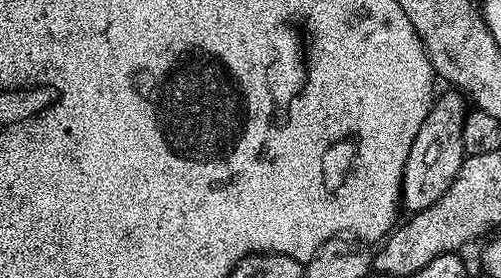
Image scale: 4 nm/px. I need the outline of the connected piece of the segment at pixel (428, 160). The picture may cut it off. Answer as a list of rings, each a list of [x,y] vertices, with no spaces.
[[[454,92],[450,102],[438,100],[431,106],[424,124],[420,124],[420,132],[416,132],[416,140],[412,140],[412,148],[404,164],[400,202],[405,209],[407,206],[407,211],[417,212],[436,204],[436,200],[448,192],[452,180],[456,180],[456,172],[460,172],[467,155],[462,143],[462,124],[467,113],[467,99],[458,92]]]

